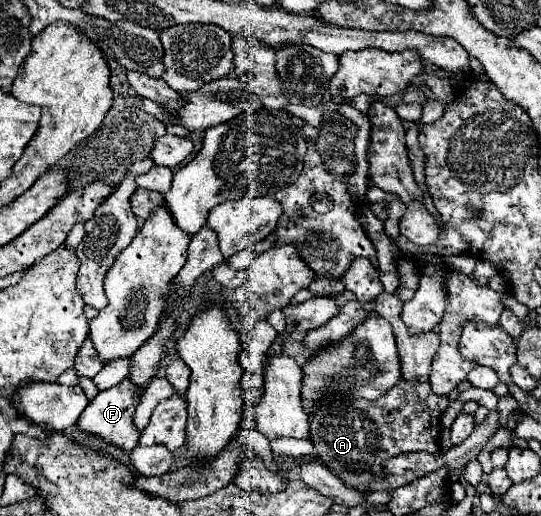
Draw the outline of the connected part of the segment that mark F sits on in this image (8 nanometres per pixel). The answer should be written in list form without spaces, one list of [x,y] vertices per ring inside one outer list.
[[[125,377],[119,385],[113,385],[95,395],[95,399],[85,407],[85,411],[79,417],[79,429],[91,431],[109,443],[115,443],[117,447],[131,451],[139,443],[139,435],[141,435],[137,425],[133,423],[133,413],[139,407],[139,403],[141,403],[141,387],[133,385],[133,381]]]

